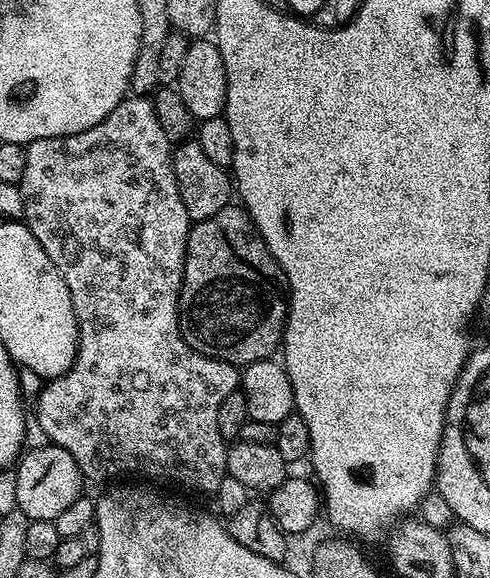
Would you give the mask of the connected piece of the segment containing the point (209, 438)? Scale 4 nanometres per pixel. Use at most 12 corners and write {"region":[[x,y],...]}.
{"region":[[155,102],[26,146],[84,478],[215,495],[241,373],[179,326],[192,220]]}

